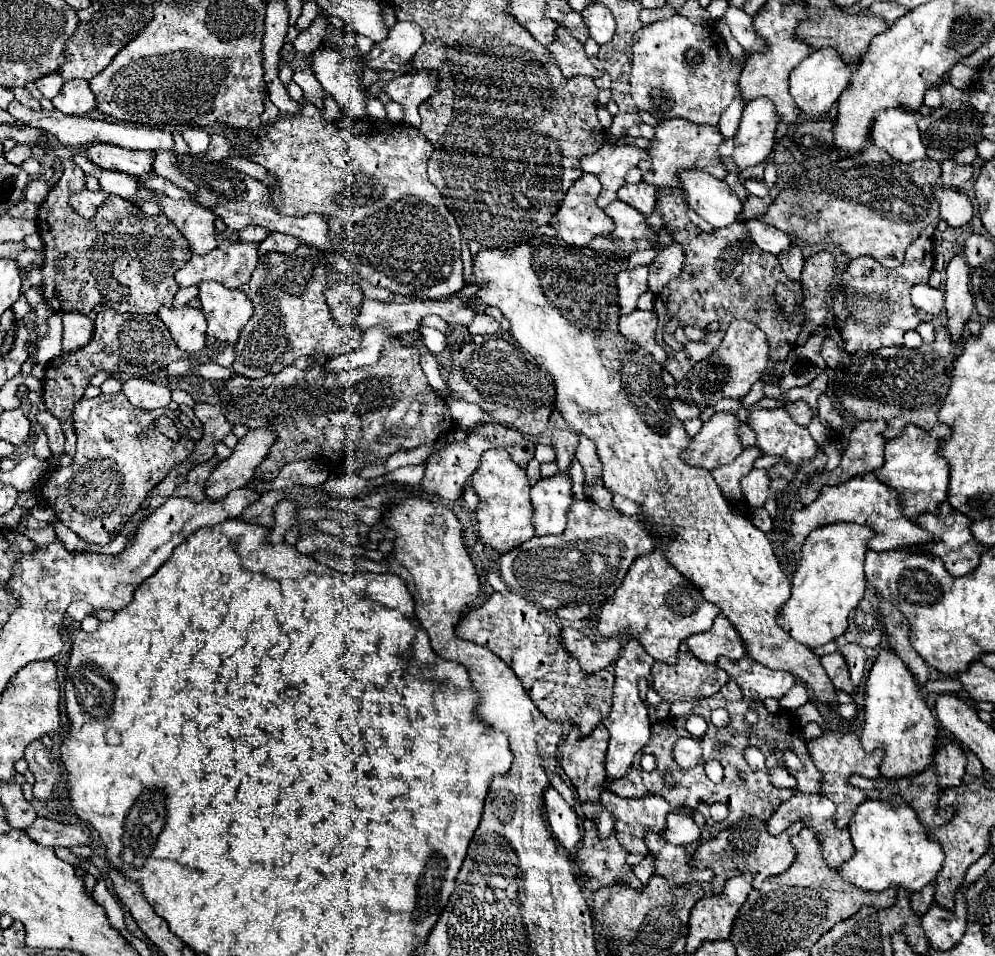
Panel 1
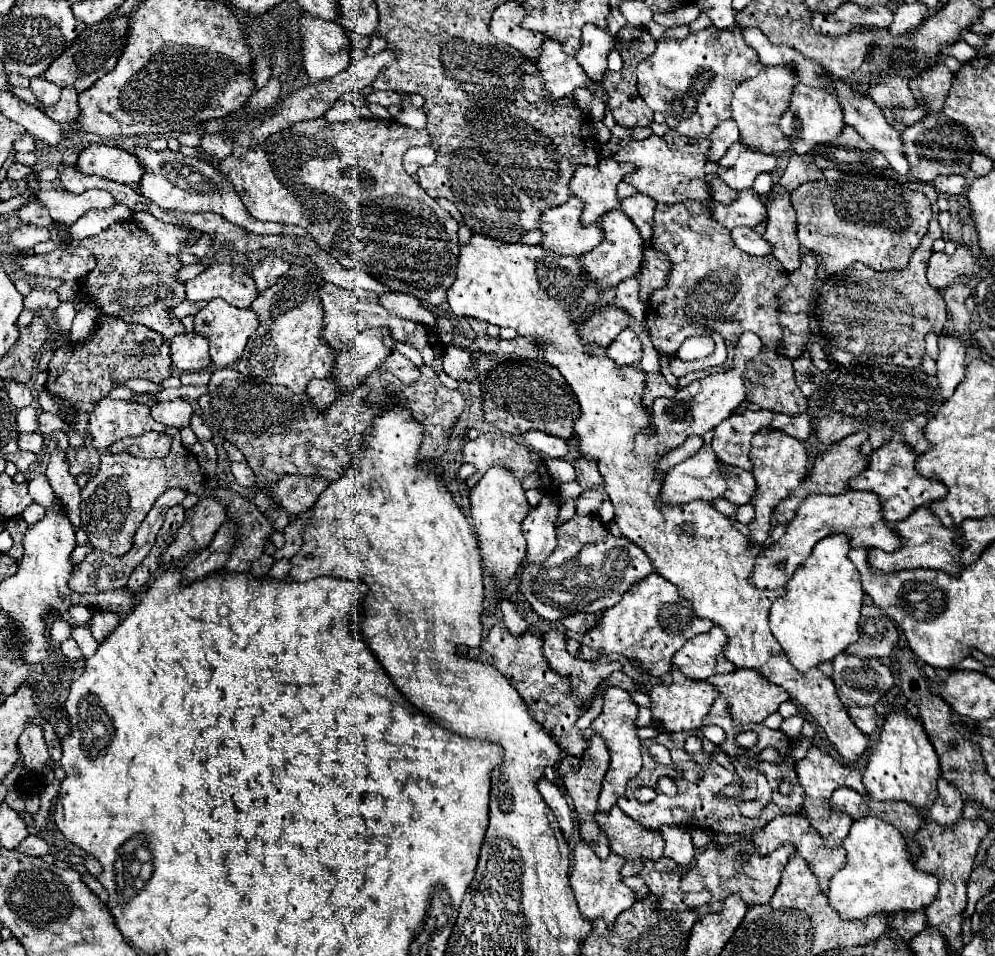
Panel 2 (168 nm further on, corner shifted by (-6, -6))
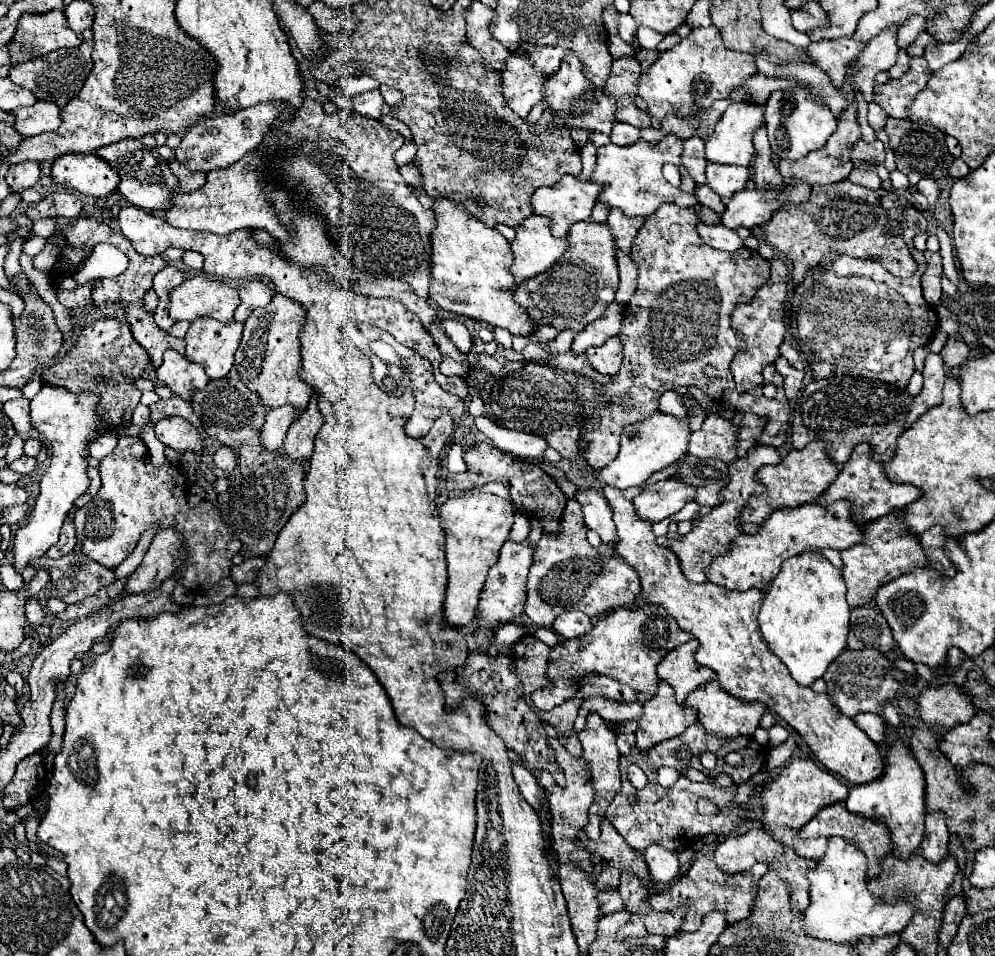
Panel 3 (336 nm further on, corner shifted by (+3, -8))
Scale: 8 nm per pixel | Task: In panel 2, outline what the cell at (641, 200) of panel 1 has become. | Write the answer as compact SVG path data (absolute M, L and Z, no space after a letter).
M635 194L621 202L621 210L633 220L633 224L639 228L645 242L651 242L651 236L653 236L655 204L657 202L645 194Z

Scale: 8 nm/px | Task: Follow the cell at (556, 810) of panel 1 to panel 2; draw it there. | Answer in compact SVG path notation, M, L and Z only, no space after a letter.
M541 778L537 788L539 788L543 800L551 806L551 810L553 810L553 814L555 814L555 818L557 818L561 830L563 830L563 834L571 836L575 832L575 820L573 820L573 812L571 812L569 804L565 800L565 794L555 784L551 784L547 778Z

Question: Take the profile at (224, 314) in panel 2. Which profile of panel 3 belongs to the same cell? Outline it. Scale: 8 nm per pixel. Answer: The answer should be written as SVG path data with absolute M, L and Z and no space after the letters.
M198 318L198 322L190 324L186 334L186 358L200 364L208 378L224 378L232 368L240 336L240 322L222 324L212 318Z

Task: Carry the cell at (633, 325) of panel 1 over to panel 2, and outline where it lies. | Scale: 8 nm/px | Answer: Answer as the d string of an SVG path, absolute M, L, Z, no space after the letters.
M625 328L623 332L619 332L619 336L611 342L611 346L607 348L607 354L611 356L611 360L615 360L615 364L623 366L623 364L637 364L641 360L643 348L641 342L637 338L637 334L631 328Z

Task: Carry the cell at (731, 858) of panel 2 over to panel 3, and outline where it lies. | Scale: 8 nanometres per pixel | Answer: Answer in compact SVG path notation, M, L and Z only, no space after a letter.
M702 856L698 858L692 868L688 870L686 876L682 876L680 880L672 882L668 886L666 892L662 892L658 898L656 894L648 898L652 910L674 910L678 906L686 906L686 914L684 914L684 922L682 922L682 932L692 932L700 926L700 920L708 914L708 912L724 912L726 914L726 922L728 924L734 924L734 922L740 922L744 918L750 916L750 902L754 902L756 898L756 888L758 888L758 880L768 872L770 868L764 864L764 862L758 862L754 864L750 870L742 872L742 874L734 874L734 876L726 876L722 874L716 866L714 866L714 860L708 858L708 856Z

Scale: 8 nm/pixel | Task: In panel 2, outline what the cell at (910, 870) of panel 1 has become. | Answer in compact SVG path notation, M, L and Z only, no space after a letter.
M875 816L859 818L853 822L847 838L843 840L843 848L847 850L847 864L831 878L827 892L829 902L843 918L855 920L877 912L893 914L897 910L915 912L935 900L939 892L939 878L915 868L905 838L895 826Z

